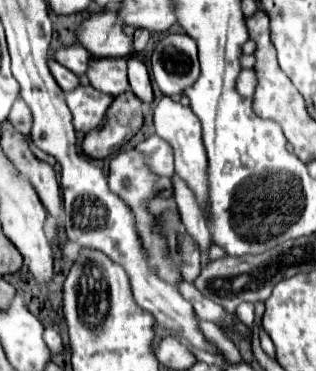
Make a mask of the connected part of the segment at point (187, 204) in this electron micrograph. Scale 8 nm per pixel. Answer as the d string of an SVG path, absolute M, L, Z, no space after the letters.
M174 177L174 197L176 197L176 203L178 203L182 223L186 225L186 231L198 243L198 249L200 249L200 255L202 255L202 261L200 261L200 267L202 267L202 265L206 265L206 261L210 261L208 259L208 251L212 247L210 245L210 231L208 231L206 221L204 221L204 217L202 217L202 213L196 205L194 193L186 187L186 183L180 177Z

